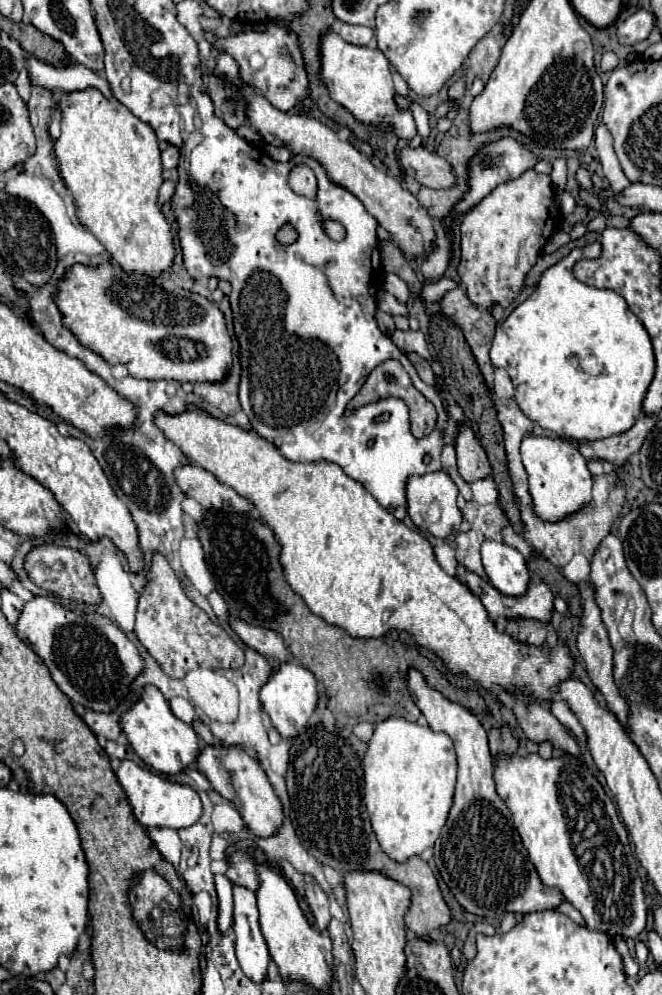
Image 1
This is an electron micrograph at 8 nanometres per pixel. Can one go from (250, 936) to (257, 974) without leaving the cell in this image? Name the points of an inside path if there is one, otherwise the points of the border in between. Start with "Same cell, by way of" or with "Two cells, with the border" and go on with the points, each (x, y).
Same cell, by way of (245, 955)

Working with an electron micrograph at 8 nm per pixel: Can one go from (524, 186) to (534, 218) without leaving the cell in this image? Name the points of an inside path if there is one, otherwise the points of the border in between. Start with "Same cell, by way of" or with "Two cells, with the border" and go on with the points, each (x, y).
Same cell, by way of (532, 202)

